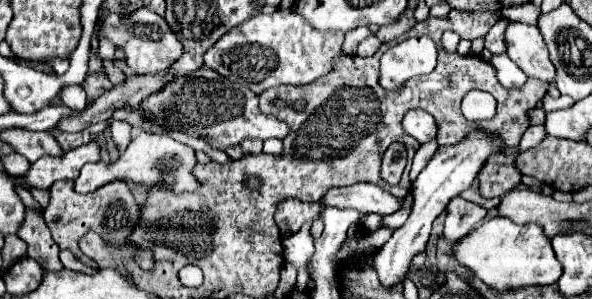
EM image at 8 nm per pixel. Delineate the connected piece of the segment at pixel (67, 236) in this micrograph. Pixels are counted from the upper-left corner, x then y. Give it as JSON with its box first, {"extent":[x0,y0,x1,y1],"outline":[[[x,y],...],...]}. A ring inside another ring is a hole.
{"extent":[44,180,140,269],"outline":[[[58,180],[50,188],[50,204],[44,208],[44,220],[52,232],[54,242],[60,250],[70,250],[80,262],[97,269],[96,263],[84,255],[78,248],[78,240],[88,232],[98,232],[104,240],[116,242],[118,246],[128,244],[128,236],[132,236],[134,226],[140,218],[140,204],[134,200],[134,194],[124,182],[110,182],[92,194],[76,194],[72,190],[74,180]]]}

